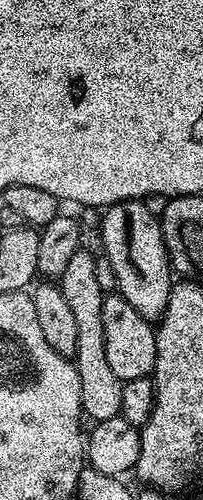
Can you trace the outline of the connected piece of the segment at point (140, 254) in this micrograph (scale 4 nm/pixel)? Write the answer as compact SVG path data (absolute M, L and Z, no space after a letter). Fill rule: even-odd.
M140 200L119 202L107 207L103 214L100 222L102 254L110 260L110 268L114 268L116 290L138 311L138 316L158 320L166 312L174 285L174 271L168 260L159 217L151 214Z

